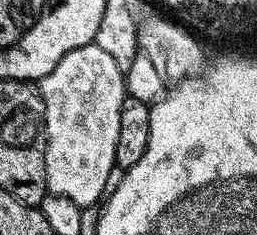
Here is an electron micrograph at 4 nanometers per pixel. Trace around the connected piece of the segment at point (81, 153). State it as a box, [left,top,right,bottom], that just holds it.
[39,44,127,209]

